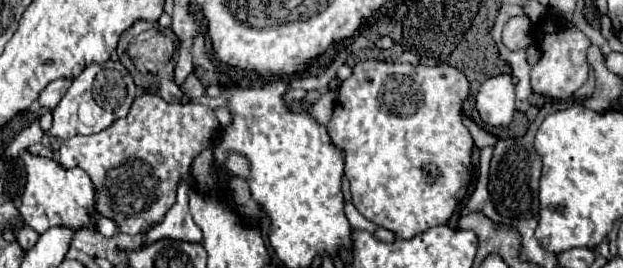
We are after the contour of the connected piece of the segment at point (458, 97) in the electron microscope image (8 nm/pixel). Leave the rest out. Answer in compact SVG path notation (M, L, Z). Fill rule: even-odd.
M361 61L353 67L353 75L349 79L345 79L341 83L339 89L339 99L335 103L333 109L333 117L329 121L329 135L333 139L333 143L337 143L337 147L341 147L345 151L345 177L351 183L351 195L353 195L353 205L357 207L357 211L373 221L379 227L385 227L389 231L393 231L397 235L397 239L411 239L431 227L437 225L445 225L451 215L455 213L455 209L459 207L461 199L467 193L469 181L471 181L471 151L473 151L473 139L469 129L461 123L461 105L469 95L469 81L467 77L457 71L455 67L449 65L437 65L437 67L427 67L427 65L411 65L411 63L385 63L385 61Z

